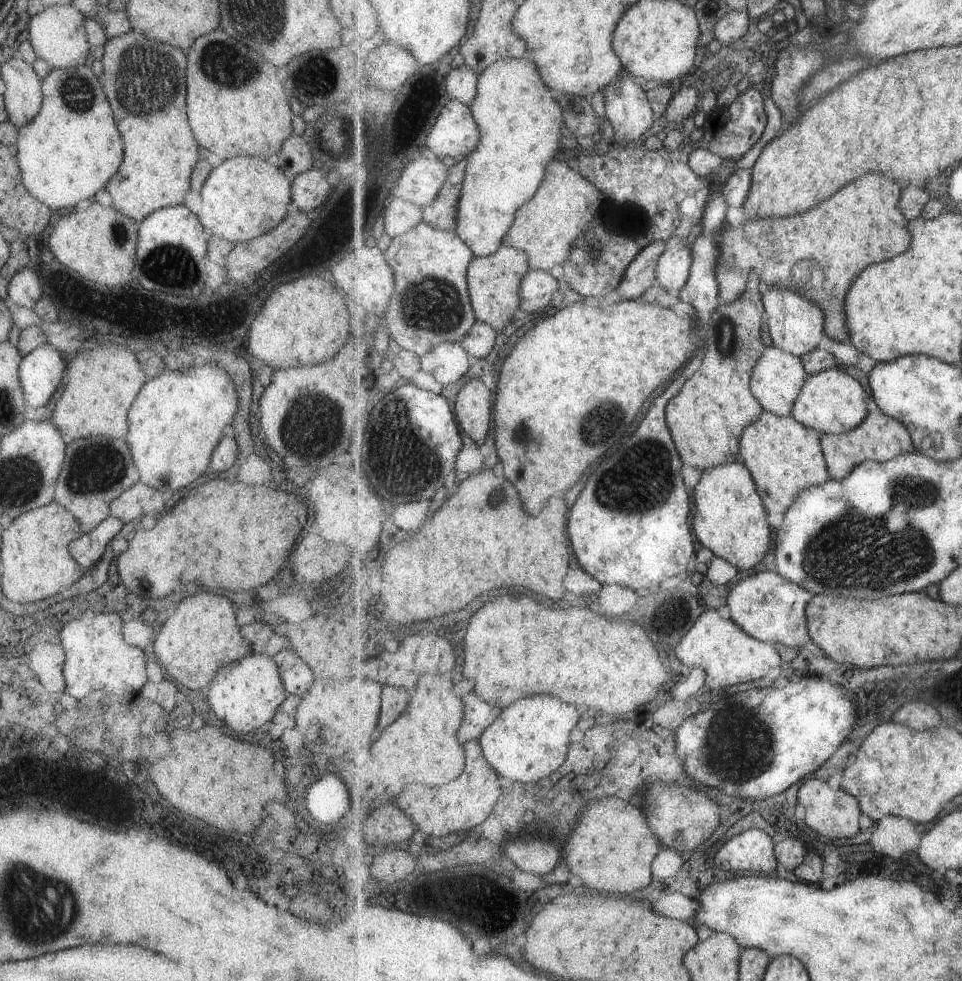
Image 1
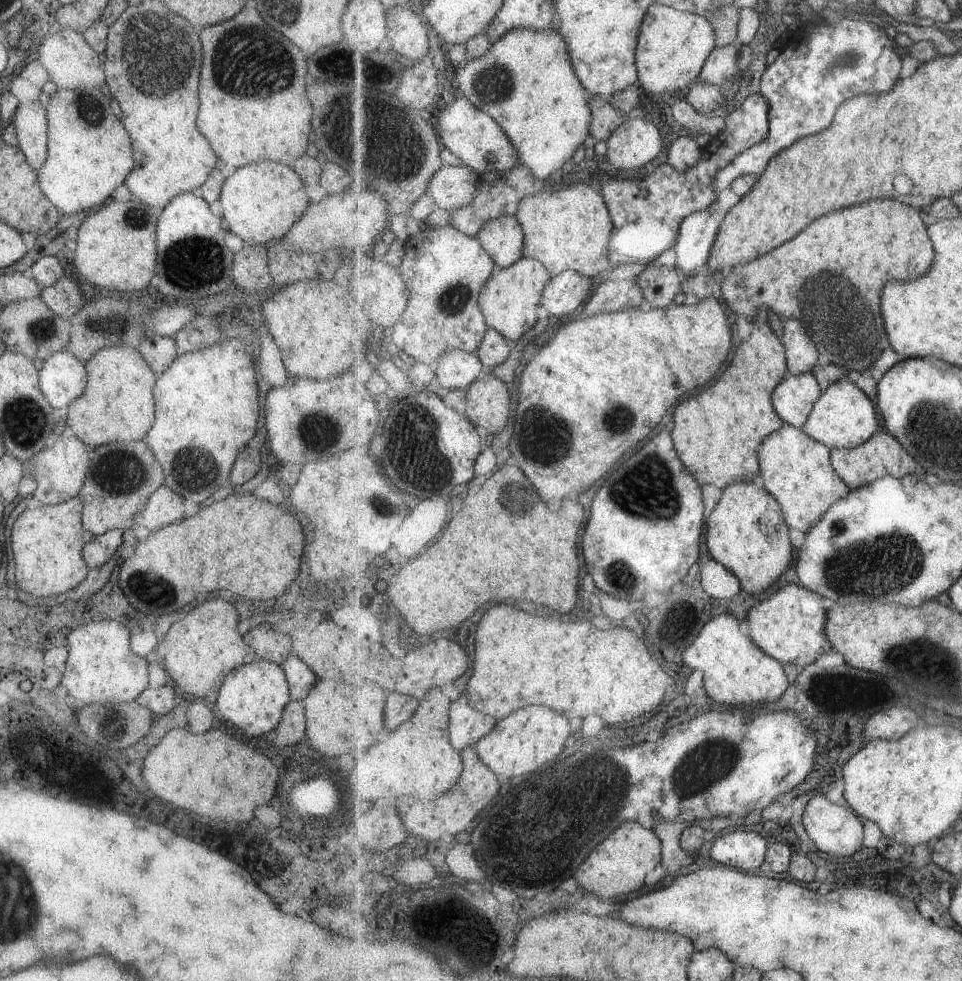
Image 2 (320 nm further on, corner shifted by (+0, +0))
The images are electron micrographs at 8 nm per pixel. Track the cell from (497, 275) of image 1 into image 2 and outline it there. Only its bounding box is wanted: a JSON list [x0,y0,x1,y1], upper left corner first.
[480,256,552,342]

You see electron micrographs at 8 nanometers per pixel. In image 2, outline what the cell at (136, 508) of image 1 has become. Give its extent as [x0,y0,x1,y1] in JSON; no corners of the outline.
[132,484,183,530]

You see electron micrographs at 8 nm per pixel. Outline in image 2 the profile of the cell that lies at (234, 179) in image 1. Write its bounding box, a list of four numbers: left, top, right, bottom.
[219,161,310,245]

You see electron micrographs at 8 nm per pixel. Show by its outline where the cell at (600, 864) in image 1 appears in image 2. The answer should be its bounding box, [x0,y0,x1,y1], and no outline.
[575,821,662,901]

